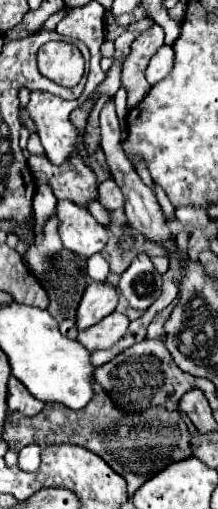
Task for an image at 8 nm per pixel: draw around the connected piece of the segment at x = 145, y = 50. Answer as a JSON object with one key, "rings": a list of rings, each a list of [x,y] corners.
{"rings":[[[154,25],[152,29],[144,31],[132,43],[132,51],[122,69],[122,85],[128,89],[130,107],[134,107],[138,101],[142,101],[146,97],[146,93],[150,91],[150,85],[148,85],[144,73],[146,73],[146,67],[148,67],[152,55],[160,49],[162,43],[164,43],[164,29],[160,25]]]}

